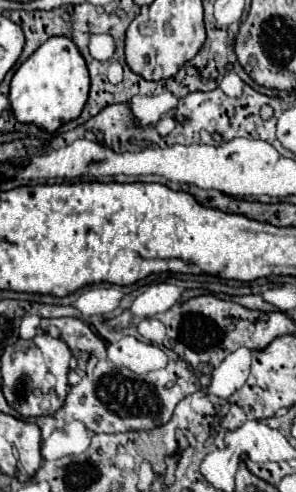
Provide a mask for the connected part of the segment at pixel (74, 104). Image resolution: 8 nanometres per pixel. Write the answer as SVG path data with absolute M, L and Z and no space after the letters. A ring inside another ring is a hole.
M51 37L15 71L11 79L9 101L19 123L37 125L39 129L53 133L63 123L69 123L81 115L87 95L89 73L79 49L69 37Z

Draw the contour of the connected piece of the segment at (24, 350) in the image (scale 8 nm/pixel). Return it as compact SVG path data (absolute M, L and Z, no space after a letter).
M39 333L29 341L19 339L11 347L5 347L1 355L1 375L3 375L3 395L5 401L21 417L41 417L55 413L67 397L69 391L69 347L61 339L49 333Z

